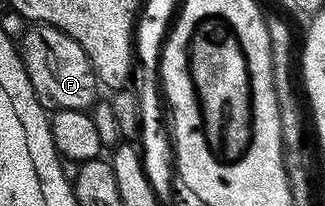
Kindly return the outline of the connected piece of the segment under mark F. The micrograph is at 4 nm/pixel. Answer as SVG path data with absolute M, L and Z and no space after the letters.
M48 24L33 25L22 35L20 39L21 63L30 78L30 84L34 88L35 97L45 111L53 112L58 109L74 109L89 111L98 100L96 94L100 91L99 81L96 79L96 72L93 70L89 56L78 42L66 33Z

